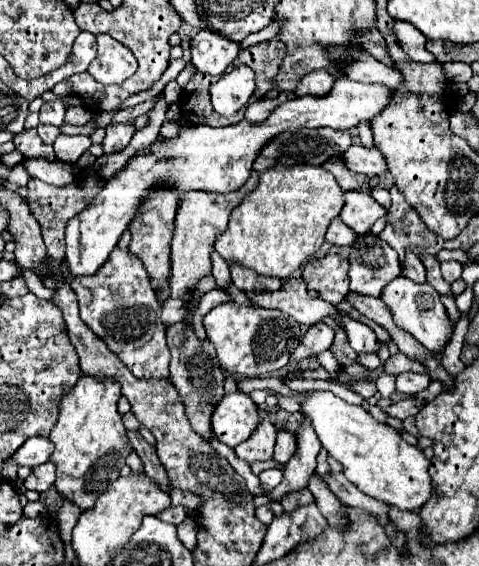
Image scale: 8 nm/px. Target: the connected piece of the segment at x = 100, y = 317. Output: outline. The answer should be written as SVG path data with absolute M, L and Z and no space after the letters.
M114 248L106 264L94 276L78 276L70 282L78 294L82 322L100 336L136 378L168 376L171 354L162 324L162 306L150 284L150 276L128 248Z

